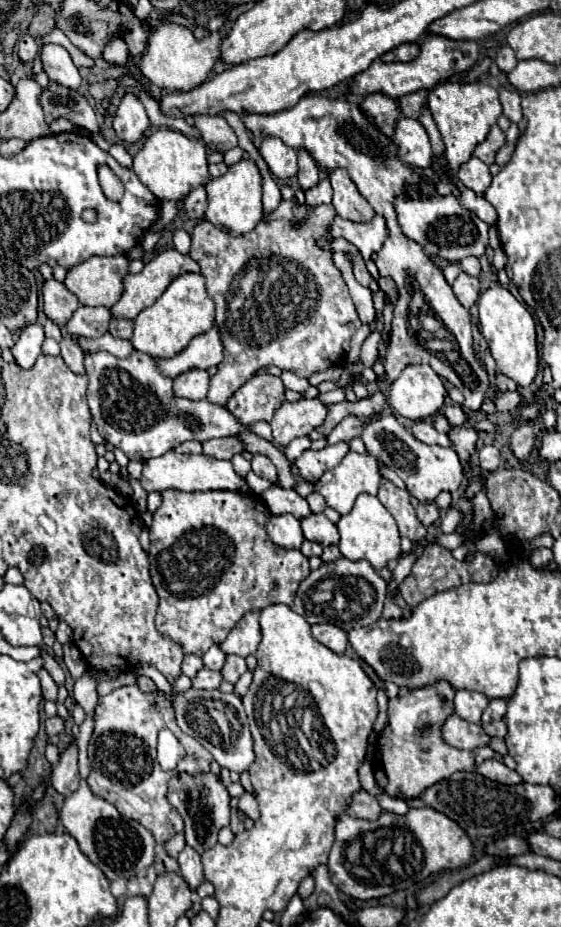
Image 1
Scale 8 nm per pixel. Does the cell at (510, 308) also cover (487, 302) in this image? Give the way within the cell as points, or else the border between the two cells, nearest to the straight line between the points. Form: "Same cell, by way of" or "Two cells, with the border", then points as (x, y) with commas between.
Same cell, by way of (498, 310)

